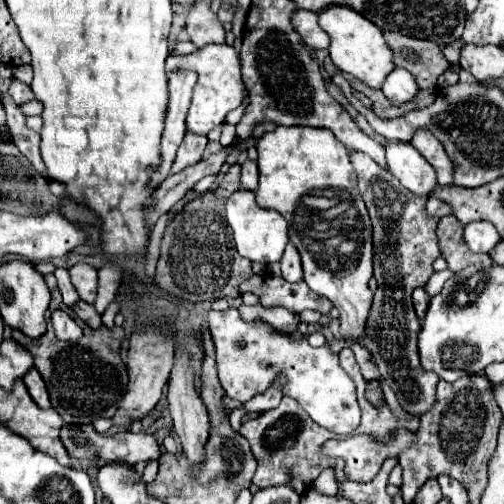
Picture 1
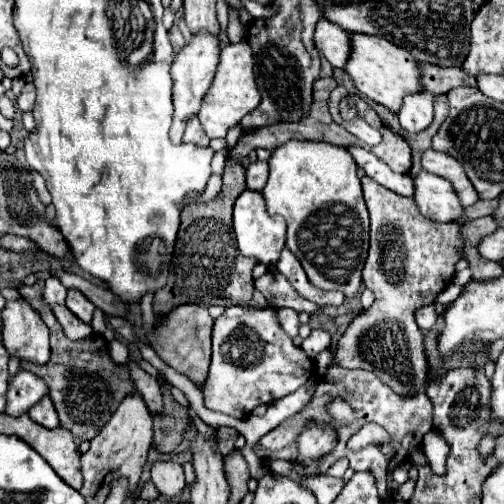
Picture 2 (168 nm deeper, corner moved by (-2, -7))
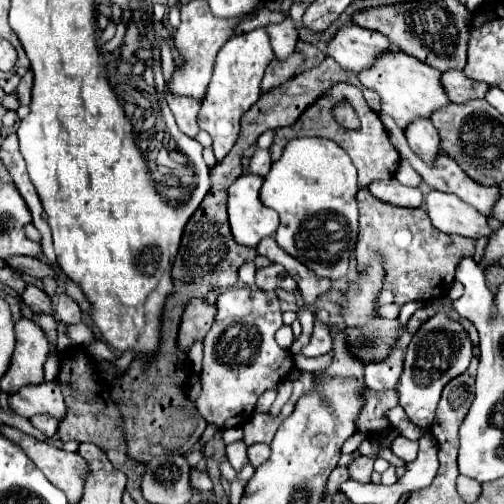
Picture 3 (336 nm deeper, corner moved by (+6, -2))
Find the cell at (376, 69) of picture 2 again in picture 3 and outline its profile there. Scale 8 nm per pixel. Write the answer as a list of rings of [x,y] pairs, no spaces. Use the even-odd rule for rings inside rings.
[[[390,51],[380,55],[374,67],[362,71],[358,79],[362,85],[382,95],[382,111],[388,113],[398,123],[400,129],[406,129],[416,119],[430,119],[434,111],[450,105],[450,99],[440,83],[440,75],[442,75],[440,71],[420,63],[420,59],[416,57],[402,55],[400,51]]]

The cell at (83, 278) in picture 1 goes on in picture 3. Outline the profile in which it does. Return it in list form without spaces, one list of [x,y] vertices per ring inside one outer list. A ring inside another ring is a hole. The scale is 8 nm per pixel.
[[[62,293],[62,295],[58,297],[58,305],[56,305],[54,317],[56,317],[56,321],[60,321],[60,323],[76,325],[76,323],[82,321],[82,311],[80,311],[80,307],[78,307],[66,293]]]

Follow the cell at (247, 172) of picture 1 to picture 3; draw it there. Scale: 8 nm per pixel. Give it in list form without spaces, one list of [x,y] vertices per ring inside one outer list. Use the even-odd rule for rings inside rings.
[[[256,149],[252,161],[250,161],[250,171],[252,173],[260,173],[266,175],[272,167],[272,159],[270,159],[270,151],[268,149]]]

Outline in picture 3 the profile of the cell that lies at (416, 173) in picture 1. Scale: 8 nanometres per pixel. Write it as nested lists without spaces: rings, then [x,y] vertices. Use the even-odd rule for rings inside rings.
[[[430,191],[426,197],[426,211],[430,221],[444,233],[456,233],[472,239],[490,237],[494,233],[488,219],[456,195]]]

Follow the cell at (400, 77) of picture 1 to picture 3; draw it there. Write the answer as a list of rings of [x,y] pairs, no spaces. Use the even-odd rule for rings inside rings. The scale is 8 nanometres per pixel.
[[[428,119],[412,123],[412,127],[408,127],[408,131],[406,131],[406,139],[408,139],[410,149],[426,165],[432,165],[436,161],[436,155],[440,155],[440,151],[442,151],[440,149],[440,135]]]

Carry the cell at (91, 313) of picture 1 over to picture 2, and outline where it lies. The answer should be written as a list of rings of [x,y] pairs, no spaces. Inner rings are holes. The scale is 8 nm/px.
[[[52,306],[58,322],[62,324],[62,330],[64,334],[70,338],[70,340],[80,340],[84,336],[90,336],[92,334],[92,326],[82,322],[78,316],[74,316],[66,306]]]

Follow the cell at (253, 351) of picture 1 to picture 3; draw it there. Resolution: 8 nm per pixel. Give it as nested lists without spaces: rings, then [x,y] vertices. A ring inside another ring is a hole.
[[[226,289],[218,295],[218,313],[212,329],[204,337],[204,363],[202,363],[202,393],[196,399],[196,407],[200,415],[206,419],[206,423],[216,425],[220,431],[242,427],[254,413],[256,399],[270,387],[284,381],[284,375],[290,373],[294,367],[292,353],[288,349],[282,349],[274,333],[282,327],[282,311],[280,301],[274,293],[266,293],[260,289]]]

